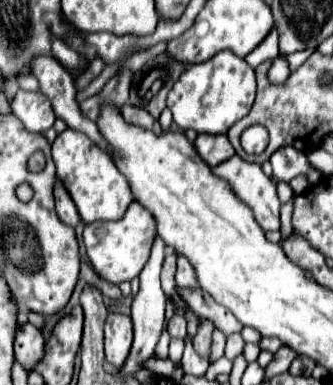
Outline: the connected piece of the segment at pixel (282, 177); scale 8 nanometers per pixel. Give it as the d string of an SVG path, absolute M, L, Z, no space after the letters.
M279 149L271 157L273 179L275 181L291 181L293 177L305 173L309 177L315 175L315 169L309 165L307 155L297 149Z

